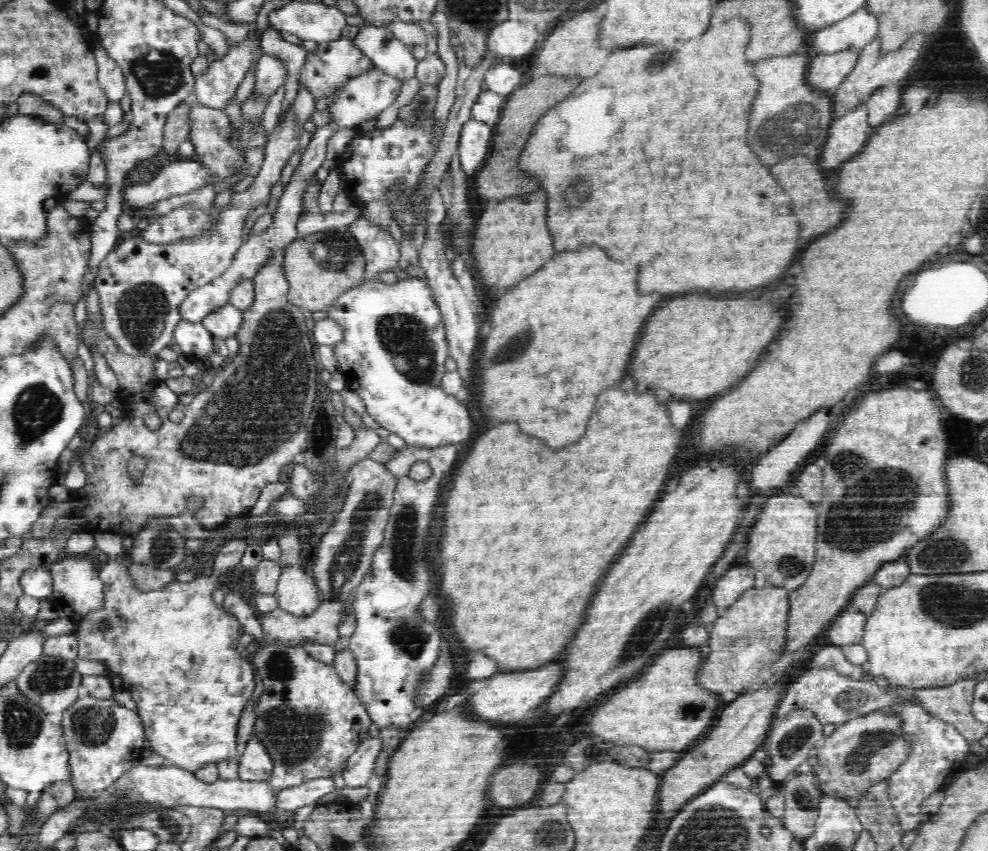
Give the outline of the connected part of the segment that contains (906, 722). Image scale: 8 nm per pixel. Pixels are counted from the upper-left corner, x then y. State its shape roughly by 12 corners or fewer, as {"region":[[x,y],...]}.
{"region":[[902,701],[909,755],[889,774],[898,822],[967,770],[970,743],[950,723]]}

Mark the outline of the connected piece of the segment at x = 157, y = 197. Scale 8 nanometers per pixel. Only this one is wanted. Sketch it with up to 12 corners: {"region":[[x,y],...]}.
{"region":[[194,158],[174,161],[150,182],[125,188],[125,208],[200,189],[210,170]]}

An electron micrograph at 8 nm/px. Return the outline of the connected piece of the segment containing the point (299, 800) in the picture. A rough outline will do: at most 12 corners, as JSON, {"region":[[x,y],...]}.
{"region":[[332,777],[314,778],[282,790],[276,809],[294,812],[318,802],[336,786]]}

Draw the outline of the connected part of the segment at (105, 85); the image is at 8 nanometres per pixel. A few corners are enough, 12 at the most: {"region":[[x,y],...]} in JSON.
{"region":[[96,48],[98,82],[110,101],[126,94],[125,76]]}

